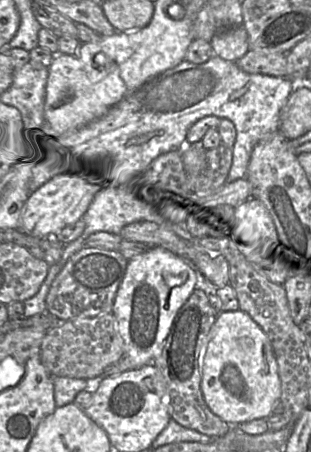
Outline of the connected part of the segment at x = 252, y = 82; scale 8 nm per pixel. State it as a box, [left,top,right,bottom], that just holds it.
[23,56,295,318]

